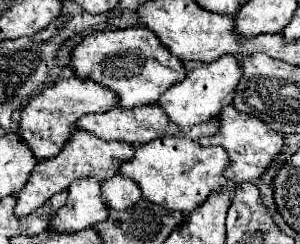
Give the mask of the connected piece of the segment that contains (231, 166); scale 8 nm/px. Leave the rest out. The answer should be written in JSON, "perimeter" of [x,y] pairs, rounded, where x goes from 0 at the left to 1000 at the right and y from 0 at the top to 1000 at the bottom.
{"perimeter":[[[753,430],[727,471],[733,520],[707,561],[680,561],[667,586],[673,594],[733,594],[760,619],[767,668],[747,693],[747,725],[780,742],[780,750],[853,750],[867,734],[867,709],[880,709],[880,693],[927,643],[927,627],[940,627],[947,611],[947,561],[933,545],[920,545],[913,529],[900,529],[893,512],[880,512],[867,488],[853,480],[827,480],[807,463],[787,463],[787,447],[773,447],[773,430]]]}

